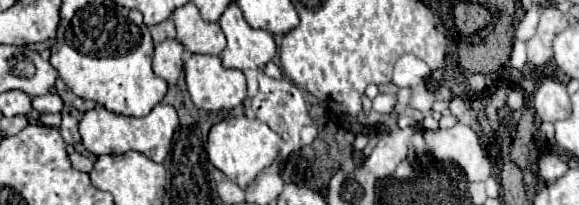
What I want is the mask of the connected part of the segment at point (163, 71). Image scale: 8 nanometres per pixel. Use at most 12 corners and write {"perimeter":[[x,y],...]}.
{"perimeter":[[177,39],[155,47],[153,71],[175,85],[185,47]]}

